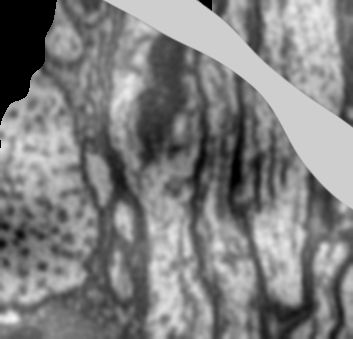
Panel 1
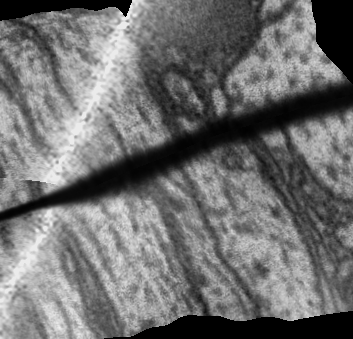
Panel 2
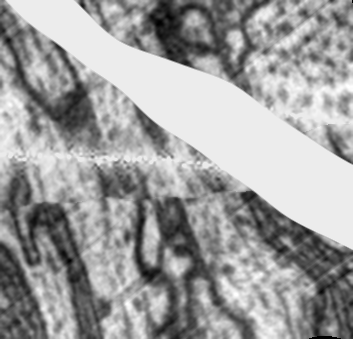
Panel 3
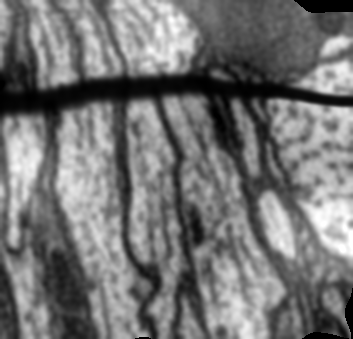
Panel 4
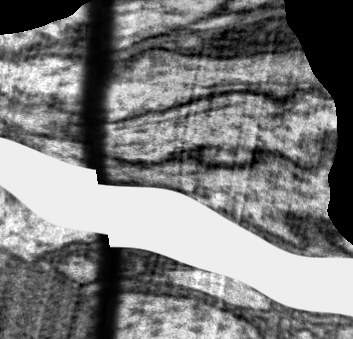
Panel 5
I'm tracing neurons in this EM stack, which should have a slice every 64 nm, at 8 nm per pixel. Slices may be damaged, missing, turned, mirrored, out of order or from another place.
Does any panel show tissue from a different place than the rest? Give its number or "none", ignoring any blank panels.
none

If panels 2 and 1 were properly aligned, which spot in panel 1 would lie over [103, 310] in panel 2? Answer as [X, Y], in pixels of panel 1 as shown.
[347, 4]

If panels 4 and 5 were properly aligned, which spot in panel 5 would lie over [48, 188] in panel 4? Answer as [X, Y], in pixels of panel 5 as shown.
[154, 42]

